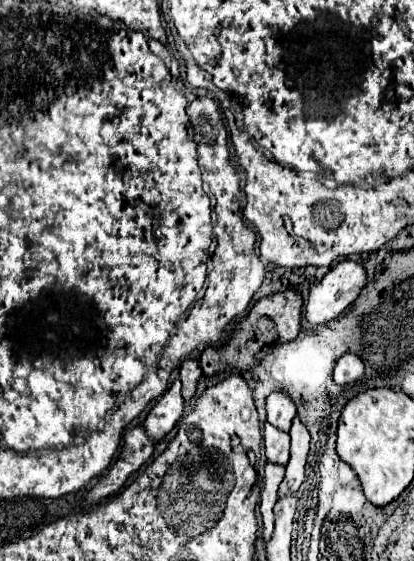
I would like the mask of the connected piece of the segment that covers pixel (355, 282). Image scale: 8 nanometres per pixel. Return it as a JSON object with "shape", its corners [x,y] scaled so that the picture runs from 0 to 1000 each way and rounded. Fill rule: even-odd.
{"shape":[[[850,463],[816,467],[778,499],[749,517],[739,542],[739,567],[754,578],[787,578],[816,567],[874,520],[889,492],[874,471]]]}

